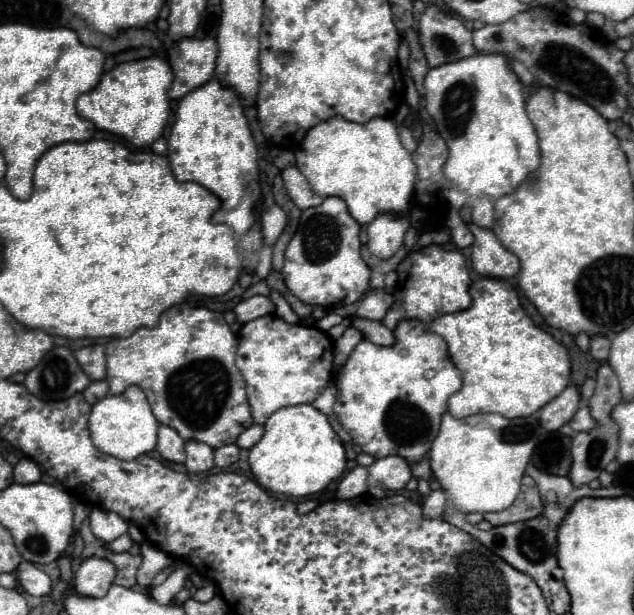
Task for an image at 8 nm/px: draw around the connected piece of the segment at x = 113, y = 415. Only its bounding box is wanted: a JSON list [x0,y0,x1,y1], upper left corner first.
[88,386,160,460]

